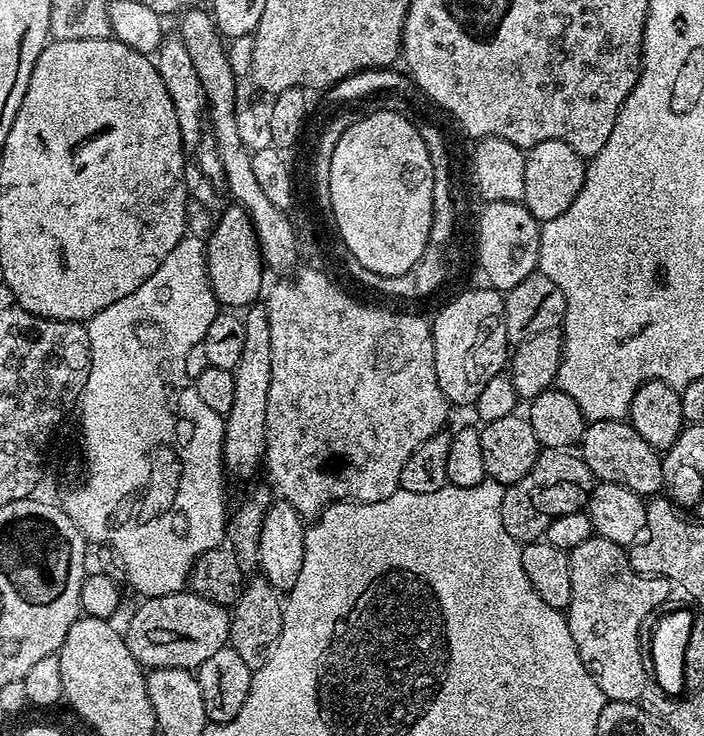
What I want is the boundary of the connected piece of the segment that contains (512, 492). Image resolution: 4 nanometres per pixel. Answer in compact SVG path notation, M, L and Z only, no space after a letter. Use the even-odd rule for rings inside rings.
M545 448L538 454L534 466L530 466L530 474L526 474L526 478L518 478L518 482L505 487L502 526L506 526L506 534L520 545L530 544L543 537L554 518L587 509L588 495L593 487L594 477L583 456L572 450Z

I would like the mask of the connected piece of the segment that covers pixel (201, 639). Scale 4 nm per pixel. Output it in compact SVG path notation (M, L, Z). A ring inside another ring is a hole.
M185 590L150 596L144 605L128 620L128 632L123 633L130 654L145 669L187 668L199 669L206 658L218 654L228 644L229 609L202 598L197 592Z

